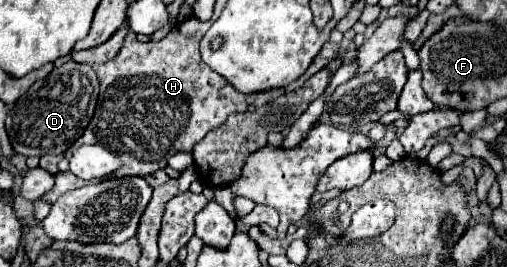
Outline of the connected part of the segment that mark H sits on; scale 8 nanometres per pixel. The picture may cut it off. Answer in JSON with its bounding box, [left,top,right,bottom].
[72,20,282,178]

